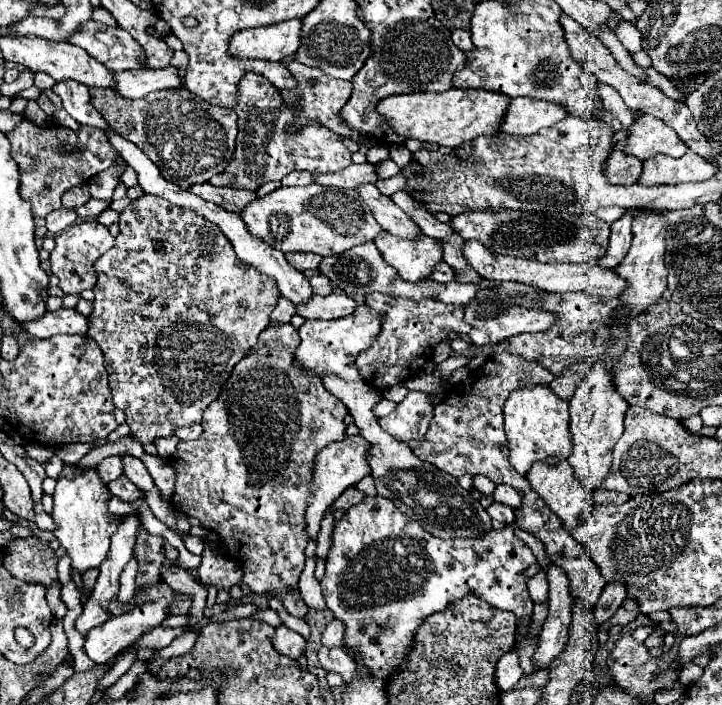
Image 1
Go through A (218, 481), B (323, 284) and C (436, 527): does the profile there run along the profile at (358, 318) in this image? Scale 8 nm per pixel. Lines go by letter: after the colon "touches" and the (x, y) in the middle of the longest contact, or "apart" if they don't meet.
A: touches (294, 358)
B: apart
C: touches (341, 378)

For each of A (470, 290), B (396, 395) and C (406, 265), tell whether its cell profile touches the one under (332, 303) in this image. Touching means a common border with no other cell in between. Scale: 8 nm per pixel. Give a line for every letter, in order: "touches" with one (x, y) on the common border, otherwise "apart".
A: touches (348, 295)
B: apart
C: apart

